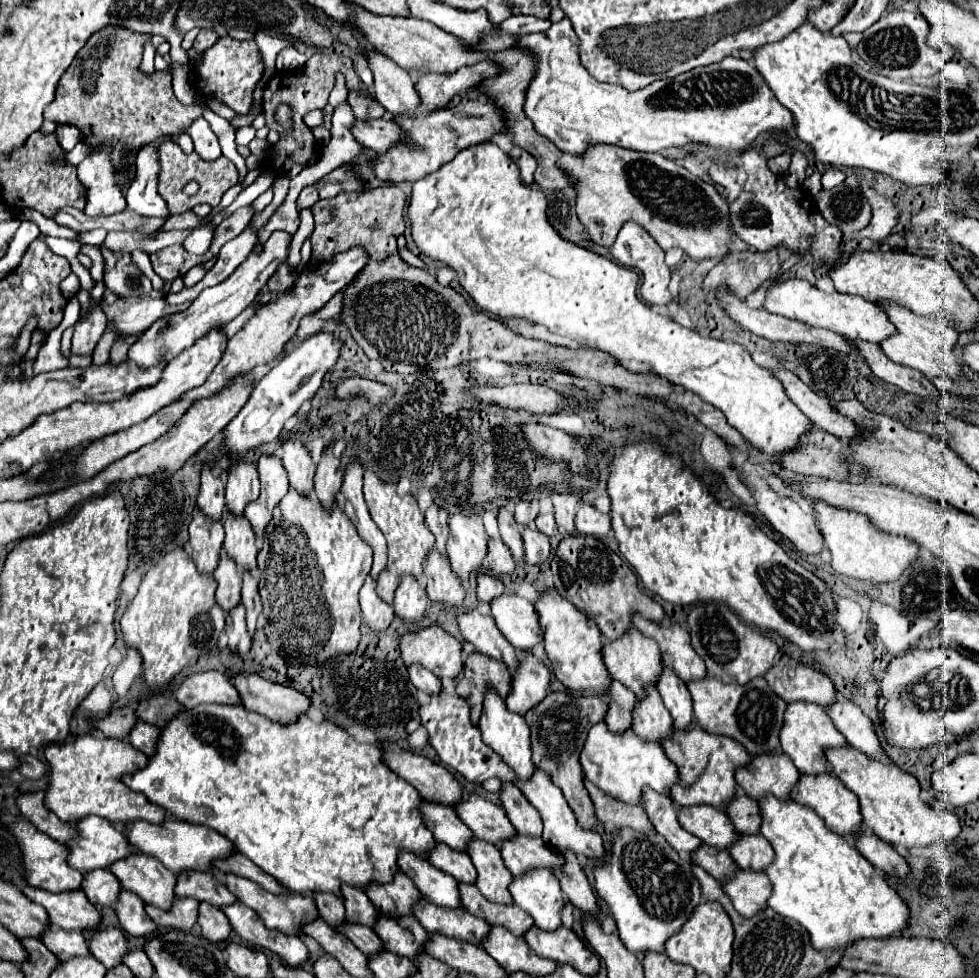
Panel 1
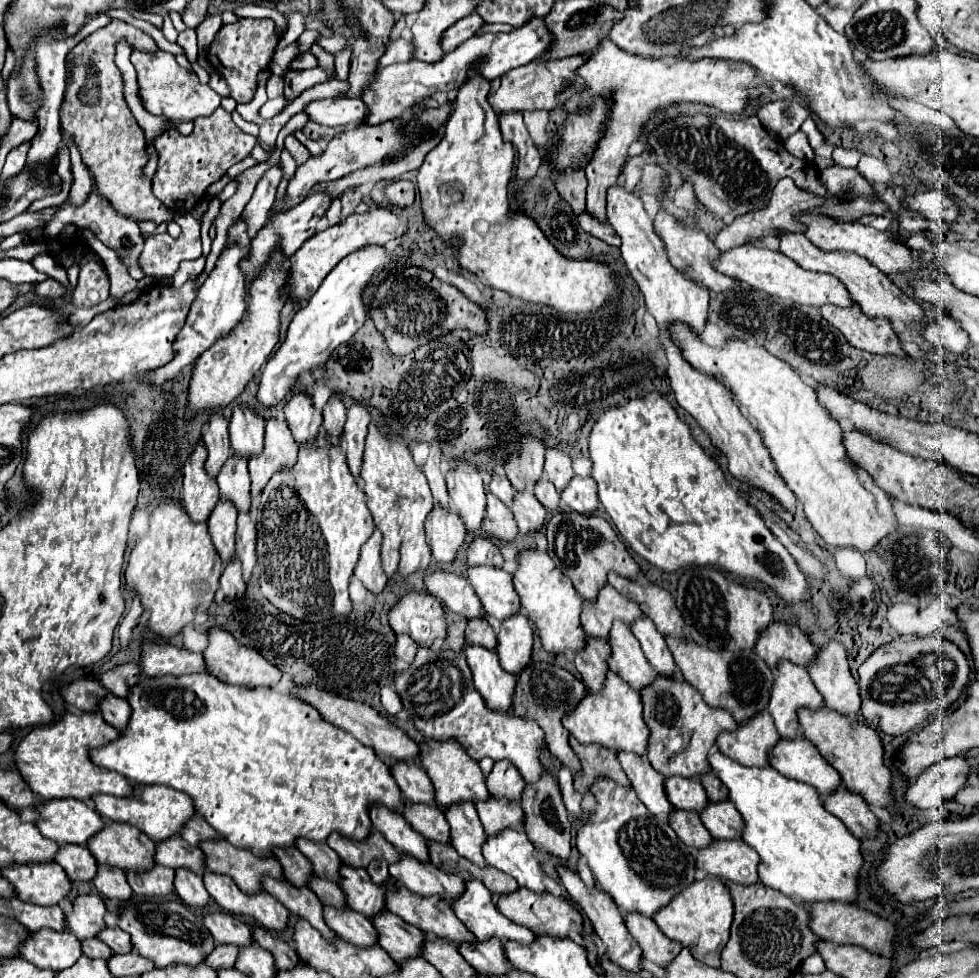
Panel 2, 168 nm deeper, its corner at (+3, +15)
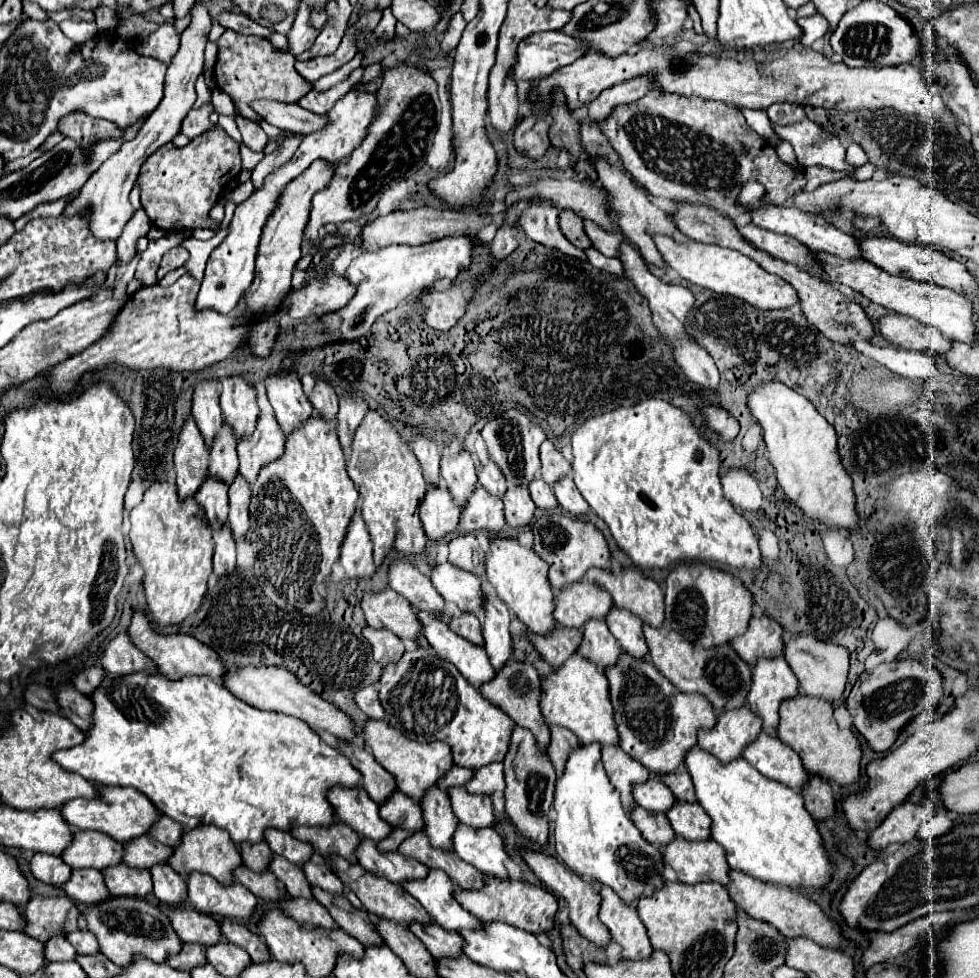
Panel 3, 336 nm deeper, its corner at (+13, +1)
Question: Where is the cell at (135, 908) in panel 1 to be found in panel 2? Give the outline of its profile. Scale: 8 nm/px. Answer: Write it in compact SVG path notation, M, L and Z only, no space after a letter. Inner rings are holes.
M99 864L97 874L93 878L93 886L101 896L117 898L121 902L127 902L133 896L125 872L121 872L121 868L109 868L109 864Z

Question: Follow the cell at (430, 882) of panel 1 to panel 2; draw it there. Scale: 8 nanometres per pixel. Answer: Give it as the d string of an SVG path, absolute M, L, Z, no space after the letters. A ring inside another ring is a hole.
M377 804L377 808L369 810L369 818L373 828L377 828L399 852L411 854L421 862L429 860L425 838L415 832L399 812L389 812L389 808L381 808L381 804Z

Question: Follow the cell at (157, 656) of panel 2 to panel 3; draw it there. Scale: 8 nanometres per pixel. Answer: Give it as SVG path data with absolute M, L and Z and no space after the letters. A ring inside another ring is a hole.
M123 632L109 642L107 650L101 656L101 666L109 674L119 674L119 676L127 676L133 672L159 674L157 664L147 654L137 650L131 638Z

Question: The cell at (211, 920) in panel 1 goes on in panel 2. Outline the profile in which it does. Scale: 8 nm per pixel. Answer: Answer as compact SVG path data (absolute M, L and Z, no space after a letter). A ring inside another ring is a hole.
M187 868L175 870L175 892L187 906L205 908L207 902L209 902L209 894L203 886L201 876L187 870Z

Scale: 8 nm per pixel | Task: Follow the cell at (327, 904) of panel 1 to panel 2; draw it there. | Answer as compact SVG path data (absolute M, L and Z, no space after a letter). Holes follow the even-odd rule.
M273 848L275 858L279 860L283 874L289 882L297 886L307 886L305 880L311 878L311 864L305 860L305 856L297 848Z

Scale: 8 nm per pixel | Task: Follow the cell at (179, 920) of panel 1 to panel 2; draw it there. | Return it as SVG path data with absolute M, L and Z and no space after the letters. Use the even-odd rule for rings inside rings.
M155 864L149 872L127 872L127 882L139 896L169 896L173 894L173 868L165 868Z

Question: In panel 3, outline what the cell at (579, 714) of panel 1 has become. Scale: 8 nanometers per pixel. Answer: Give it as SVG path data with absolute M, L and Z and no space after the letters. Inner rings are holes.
M509 660L507 666L503 670L499 670L491 682L487 682L487 684L481 686L481 694L489 702L493 702L497 708L501 708L511 720L515 720L517 726L523 726L523 728L531 730L533 736L535 736L535 740L537 740L539 750L547 752L549 742L551 742L551 732L549 732L549 726L543 722L541 706L539 706L539 698L543 696L541 676L539 676L539 672L531 664Z

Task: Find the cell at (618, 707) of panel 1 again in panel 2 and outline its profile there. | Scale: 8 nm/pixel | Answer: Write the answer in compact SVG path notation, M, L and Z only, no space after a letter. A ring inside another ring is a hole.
M587 636L585 648L575 654L575 668L579 670L585 686L591 692L597 692L603 686L605 674L607 674L607 656L609 656L609 644L605 640L595 640Z

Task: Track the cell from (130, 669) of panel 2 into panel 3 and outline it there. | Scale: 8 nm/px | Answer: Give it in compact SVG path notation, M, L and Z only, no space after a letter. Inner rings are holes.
M93 666L93 668L87 668L87 670L81 670L77 676L73 676L73 686L75 690L79 690L83 696L91 698L97 688L101 686L101 680L105 678L105 670L101 666Z

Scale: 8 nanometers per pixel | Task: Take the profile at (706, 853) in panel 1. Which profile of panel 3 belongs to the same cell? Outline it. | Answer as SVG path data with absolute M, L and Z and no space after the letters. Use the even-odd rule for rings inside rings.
M637 808L629 816L635 822L635 826L639 826L641 834L657 848L663 848L663 846L667 846L667 842L673 842L677 838L677 834L671 828L671 822L665 814L655 814L655 812Z

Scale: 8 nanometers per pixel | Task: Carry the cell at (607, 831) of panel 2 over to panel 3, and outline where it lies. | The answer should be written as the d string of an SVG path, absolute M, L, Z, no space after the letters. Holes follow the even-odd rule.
M581 746L577 754L571 754L571 758L565 764L563 776L555 784L555 802L553 808L557 810L555 820L555 848L563 864L579 874L581 878L597 884L597 886L609 886L615 890L615 894L625 904L635 904L643 896L653 896L655 890L661 890L665 886L663 868L665 860L657 846L647 842L639 828L633 824L629 814L623 810L619 802L619 792L611 786L603 764L601 764L601 746Z

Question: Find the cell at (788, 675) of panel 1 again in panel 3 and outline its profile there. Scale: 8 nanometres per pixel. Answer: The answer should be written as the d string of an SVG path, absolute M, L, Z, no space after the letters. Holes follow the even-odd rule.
M765 616L751 618L751 626L733 640L733 648L749 666L755 666L759 658L781 658L785 652L783 628Z

